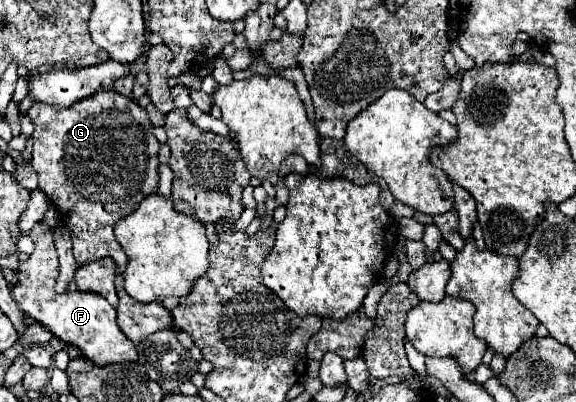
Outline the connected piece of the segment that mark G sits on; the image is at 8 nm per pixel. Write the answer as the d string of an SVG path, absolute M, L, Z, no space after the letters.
M104 89L102 93L94 93L94 97L86 97L86 101L78 101L68 109L36 109L44 107L42 103L34 103L28 109L28 117L34 123L34 151L32 151L32 167L38 173L40 189L48 195L48 199L58 207L64 225L72 231L74 257L78 263L88 263L102 257L112 257L118 265L118 273L124 271L128 257L122 251L120 243L114 237L114 223L128 213L132 213L138 203L156 191L158 187L158 139L152 135L152 123L148 119L146 109L142 109L134 99L120 95L114 89Z

